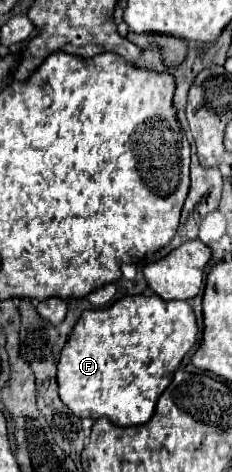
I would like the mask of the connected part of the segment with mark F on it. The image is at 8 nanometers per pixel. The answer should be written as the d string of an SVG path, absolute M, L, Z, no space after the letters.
M129 295L101 309L87 309L81 313L73 327L71 339L61 349L57 365L57 385L61 401L77 417L107 417L119 427L143 425L151 419L159 395L173 381L173 373L179 367L185 353L195 345L199 327L187 301L165 301L157 295Z

